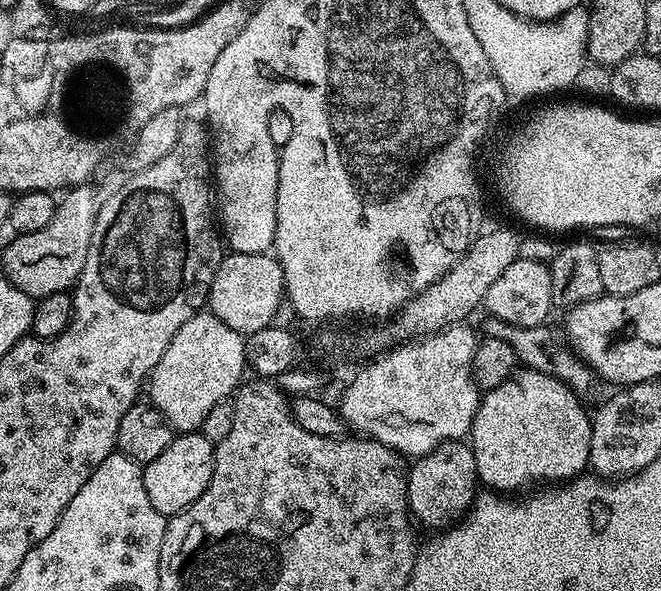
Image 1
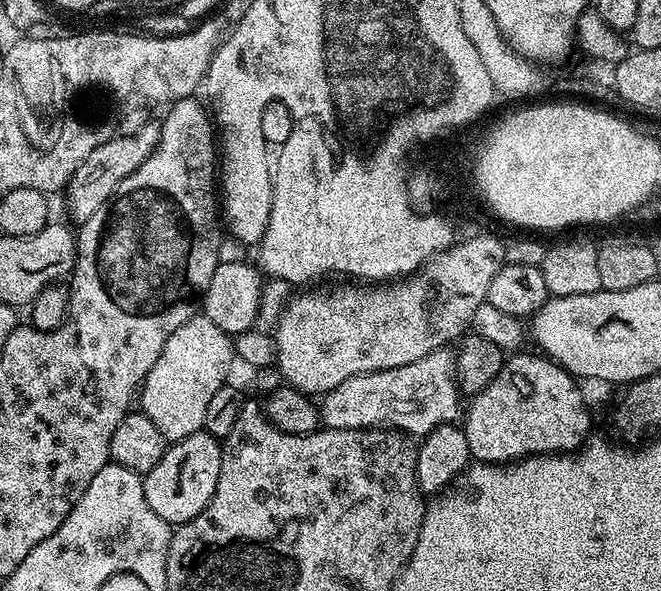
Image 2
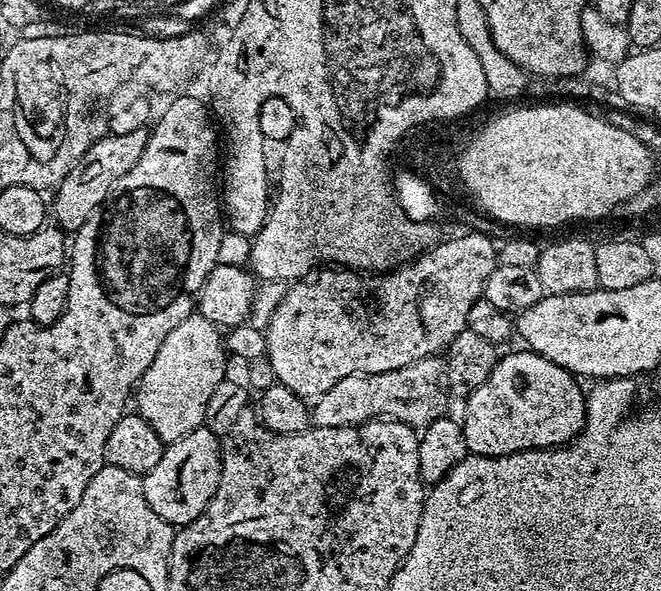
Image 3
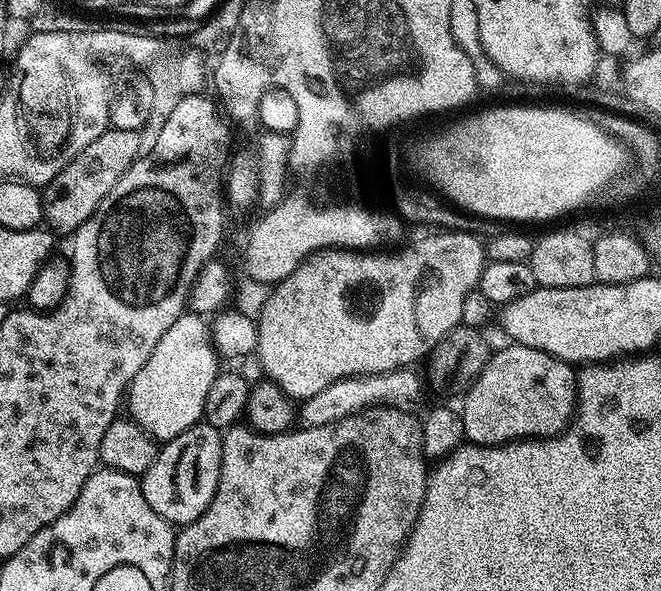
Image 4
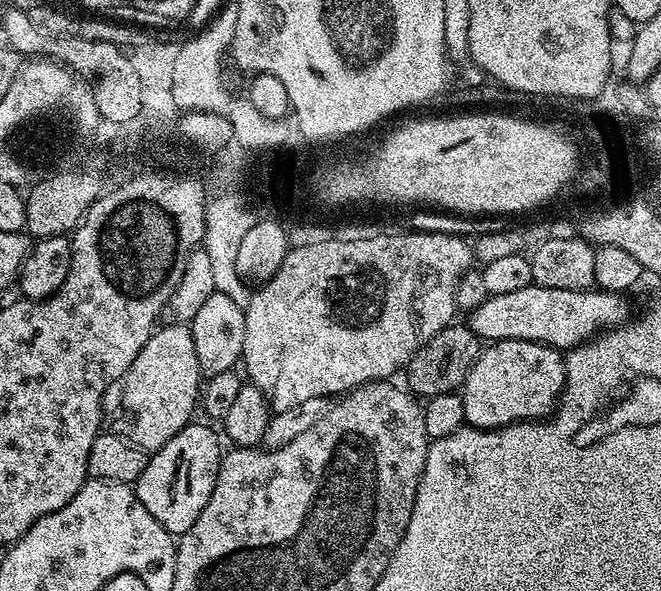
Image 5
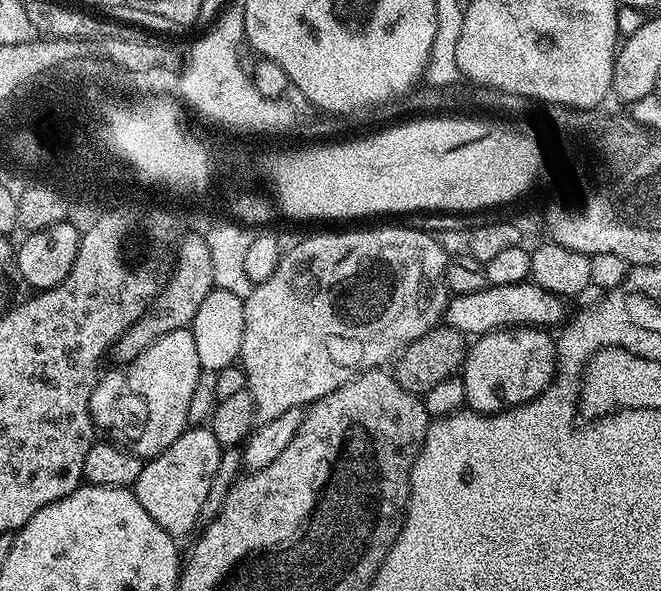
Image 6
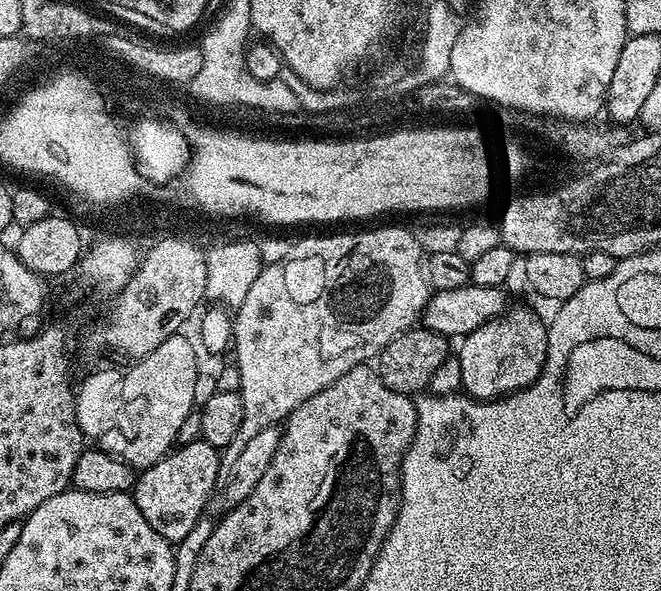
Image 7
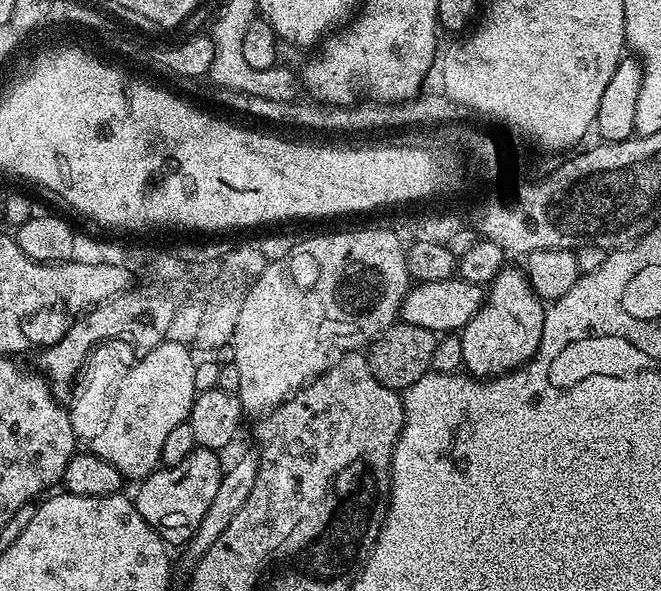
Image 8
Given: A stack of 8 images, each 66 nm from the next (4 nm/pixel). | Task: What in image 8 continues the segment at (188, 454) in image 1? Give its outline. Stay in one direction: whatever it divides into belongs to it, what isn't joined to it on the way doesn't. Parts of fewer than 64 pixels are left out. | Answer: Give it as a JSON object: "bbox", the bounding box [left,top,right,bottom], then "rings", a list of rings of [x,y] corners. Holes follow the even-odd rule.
{"bbox":[134,447,222,546],"rings":[[[195,447],[191,454],[178,465],[161,466],[155,472],[139,481],[140,488],[134,495],[138,514],[164,539],[169,546],[187,545],[198,530],[214,494],[218,494],[218,482],[222,475],[222,463],[215,451],[210,448]]]}

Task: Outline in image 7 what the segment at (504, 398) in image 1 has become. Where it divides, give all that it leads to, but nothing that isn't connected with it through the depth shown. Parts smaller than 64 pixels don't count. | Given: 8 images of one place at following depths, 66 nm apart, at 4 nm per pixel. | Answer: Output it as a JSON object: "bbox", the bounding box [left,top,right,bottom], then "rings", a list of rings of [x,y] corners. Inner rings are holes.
{"bbox":[459,307,548,400],"rings":[[[505,307],[504,313],[459,341],[462,366],[461,389],[475,400],[499,400],[530,386],[540,377],[546,362],[548,324],[528,308]]]}

